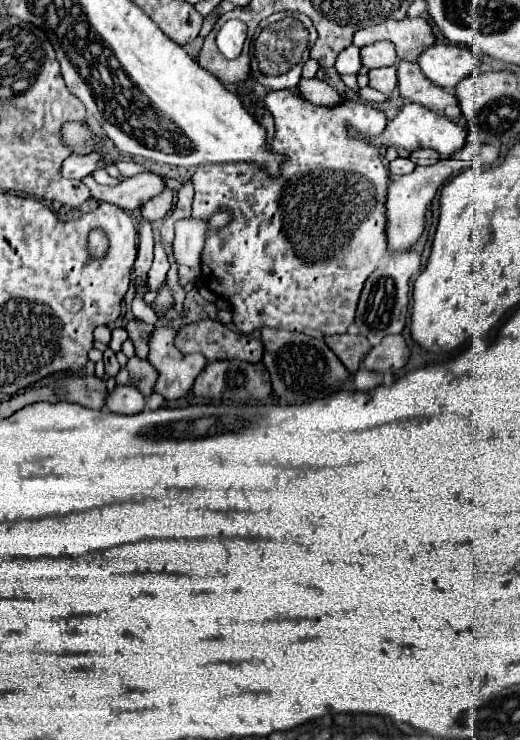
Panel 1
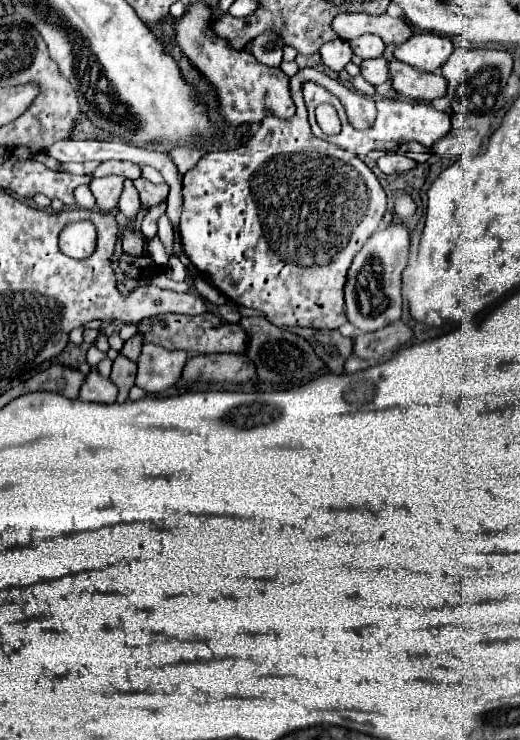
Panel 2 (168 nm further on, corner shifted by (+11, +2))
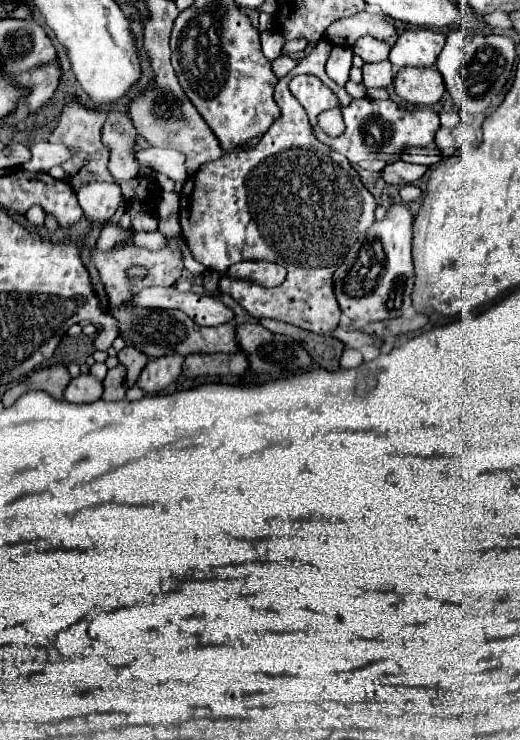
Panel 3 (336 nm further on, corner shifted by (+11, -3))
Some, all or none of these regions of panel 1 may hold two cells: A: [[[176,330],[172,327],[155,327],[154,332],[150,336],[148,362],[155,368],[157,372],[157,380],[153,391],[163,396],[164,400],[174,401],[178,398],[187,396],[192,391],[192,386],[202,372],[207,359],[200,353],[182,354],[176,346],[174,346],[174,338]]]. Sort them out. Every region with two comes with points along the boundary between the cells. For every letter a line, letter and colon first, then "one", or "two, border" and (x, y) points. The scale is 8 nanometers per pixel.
A: one

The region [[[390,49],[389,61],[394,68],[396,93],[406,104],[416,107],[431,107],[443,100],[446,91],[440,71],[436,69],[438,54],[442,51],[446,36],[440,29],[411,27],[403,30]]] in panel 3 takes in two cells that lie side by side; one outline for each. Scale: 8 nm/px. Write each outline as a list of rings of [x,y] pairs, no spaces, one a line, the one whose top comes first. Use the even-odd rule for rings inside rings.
[[[411,27],[403,30],[390,49],[394,71],[401,67],[435,67],[446,36],[440,29]]]
[[[401,67],[394,71],[396,93],[406,104],[431,107],[443,100],[446,91],[440,71],[435,67]]]

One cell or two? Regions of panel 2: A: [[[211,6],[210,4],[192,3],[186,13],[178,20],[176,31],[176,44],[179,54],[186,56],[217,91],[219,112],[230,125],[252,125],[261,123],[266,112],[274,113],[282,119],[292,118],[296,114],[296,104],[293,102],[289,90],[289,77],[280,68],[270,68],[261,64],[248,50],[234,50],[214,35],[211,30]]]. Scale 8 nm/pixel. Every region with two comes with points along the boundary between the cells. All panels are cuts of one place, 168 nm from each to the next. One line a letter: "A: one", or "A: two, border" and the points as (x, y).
A: one

